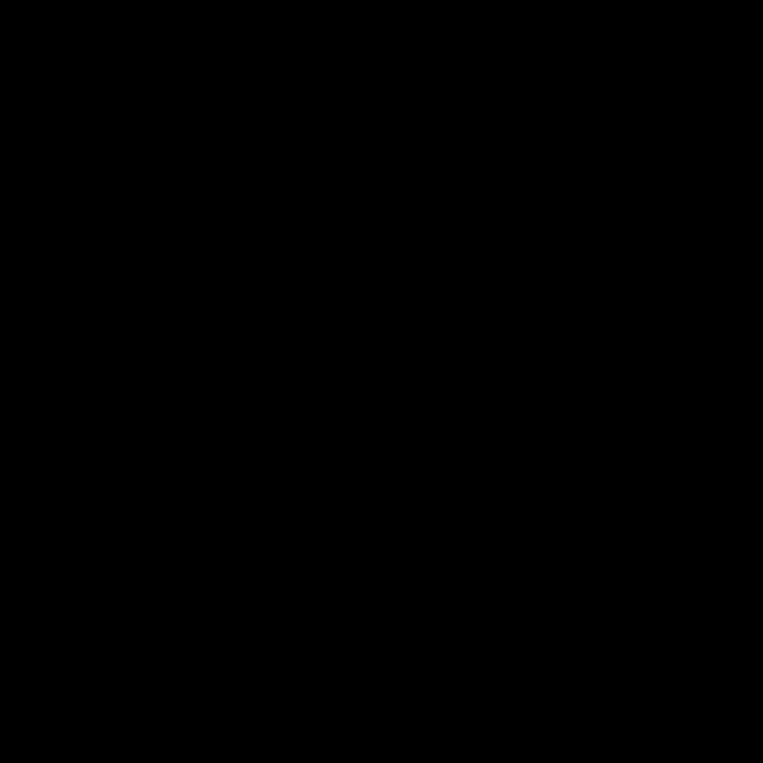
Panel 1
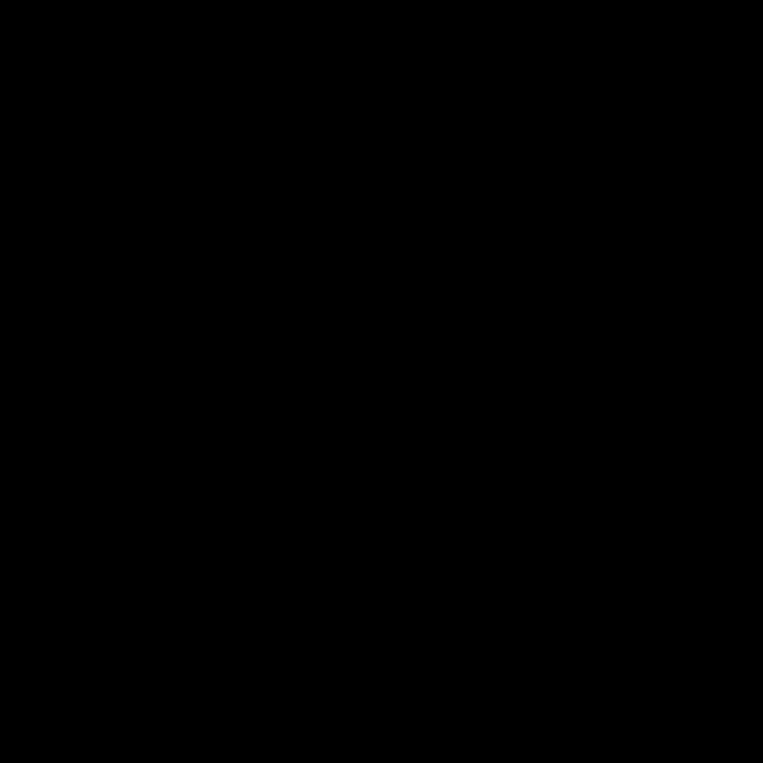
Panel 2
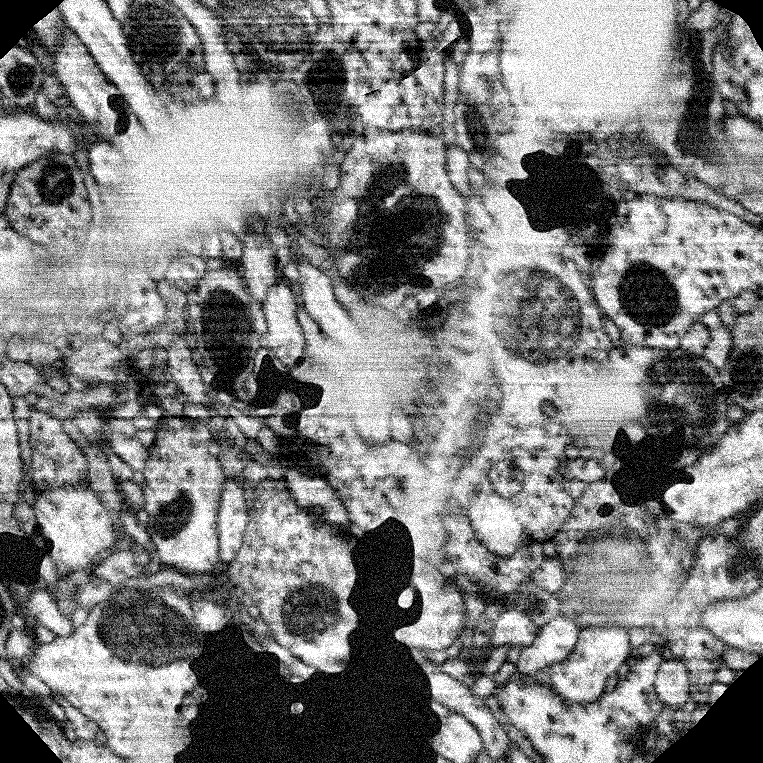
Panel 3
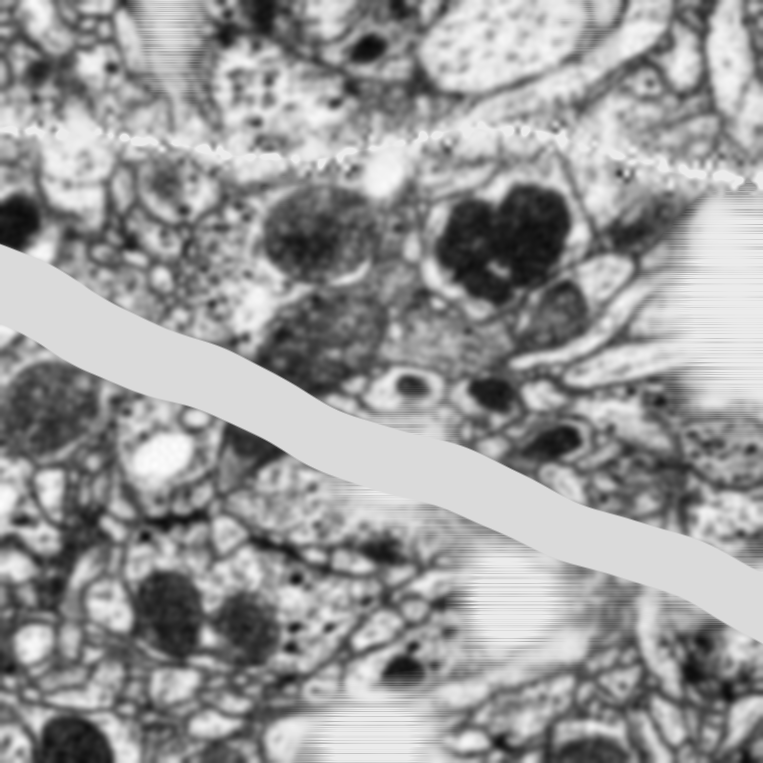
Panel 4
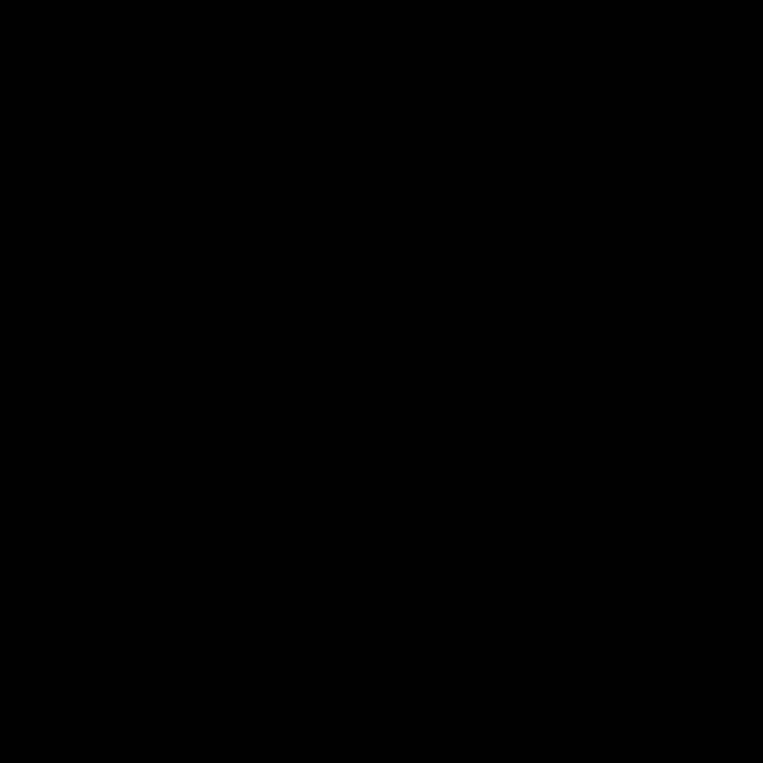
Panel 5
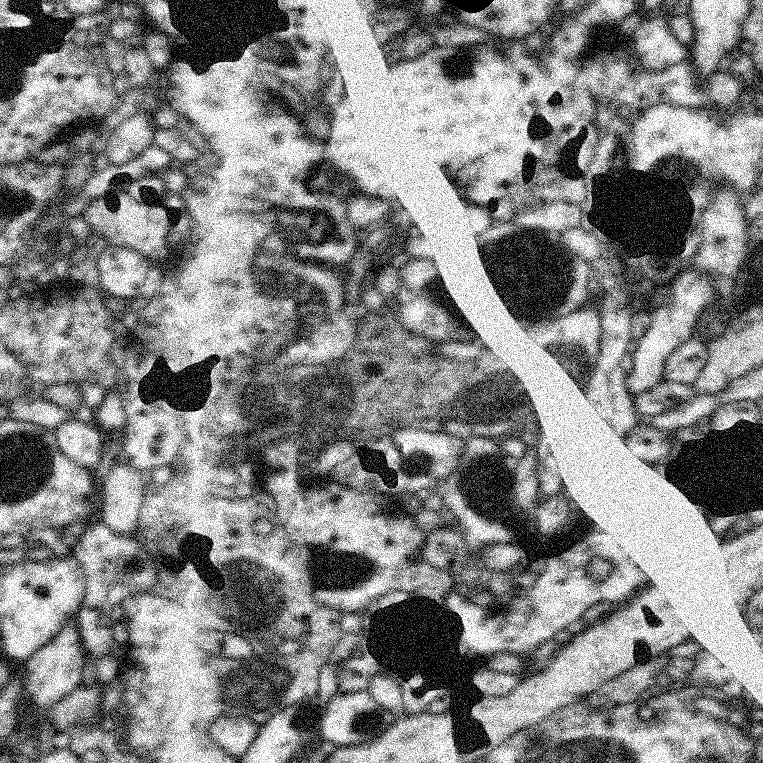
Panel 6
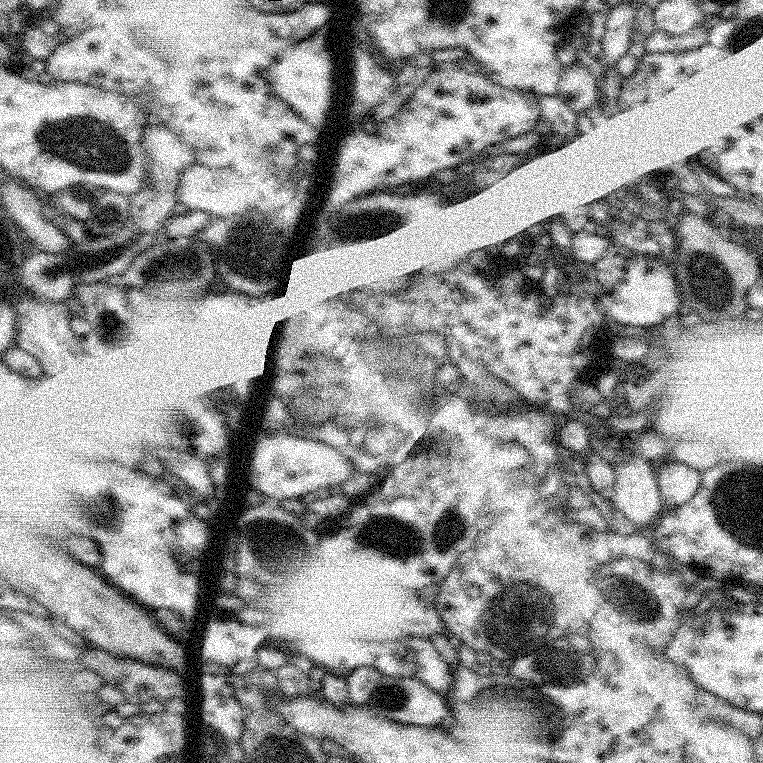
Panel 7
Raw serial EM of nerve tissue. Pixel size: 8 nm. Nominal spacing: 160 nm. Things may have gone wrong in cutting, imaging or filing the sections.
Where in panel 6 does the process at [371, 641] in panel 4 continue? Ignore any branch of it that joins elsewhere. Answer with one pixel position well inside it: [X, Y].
[387, 694]

